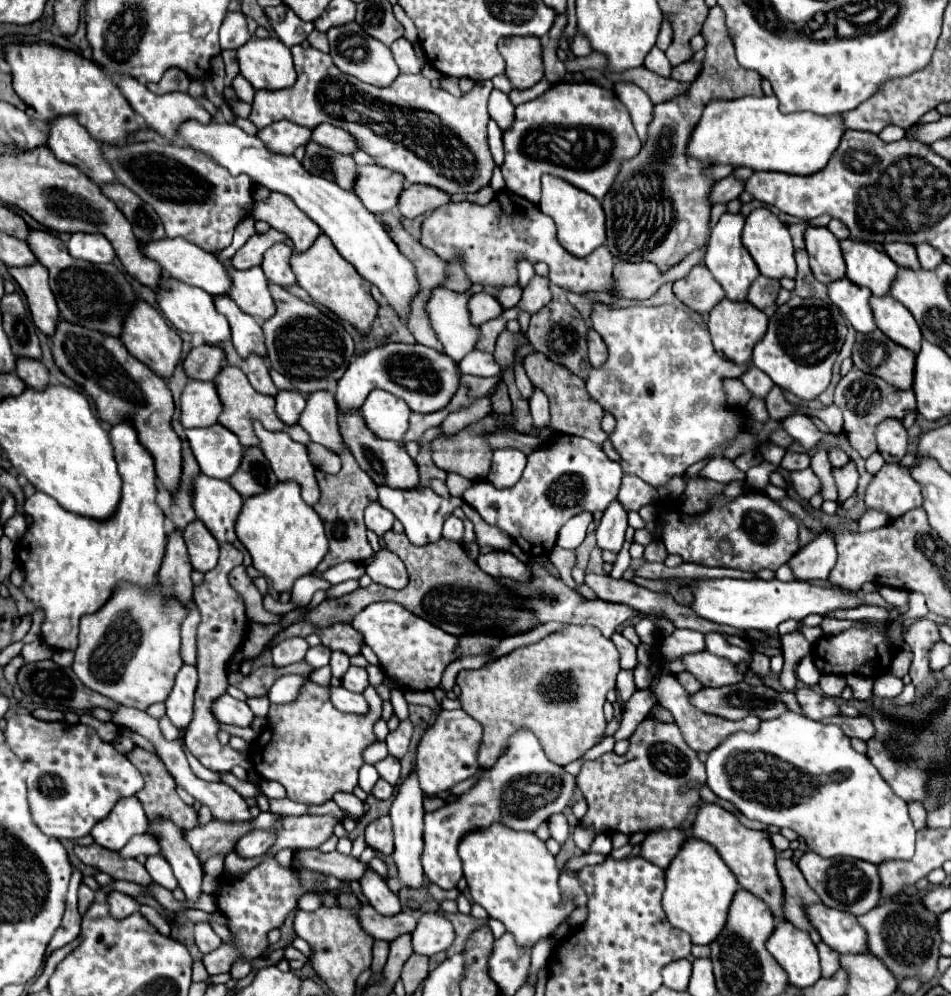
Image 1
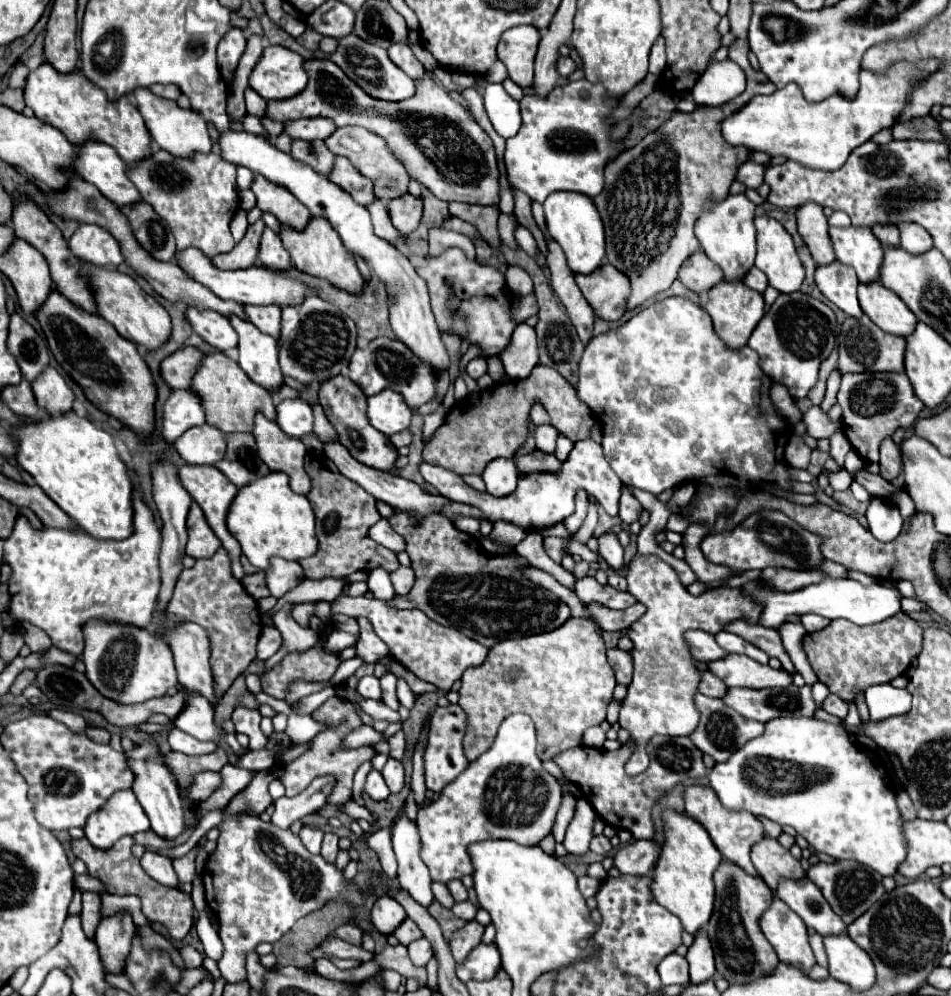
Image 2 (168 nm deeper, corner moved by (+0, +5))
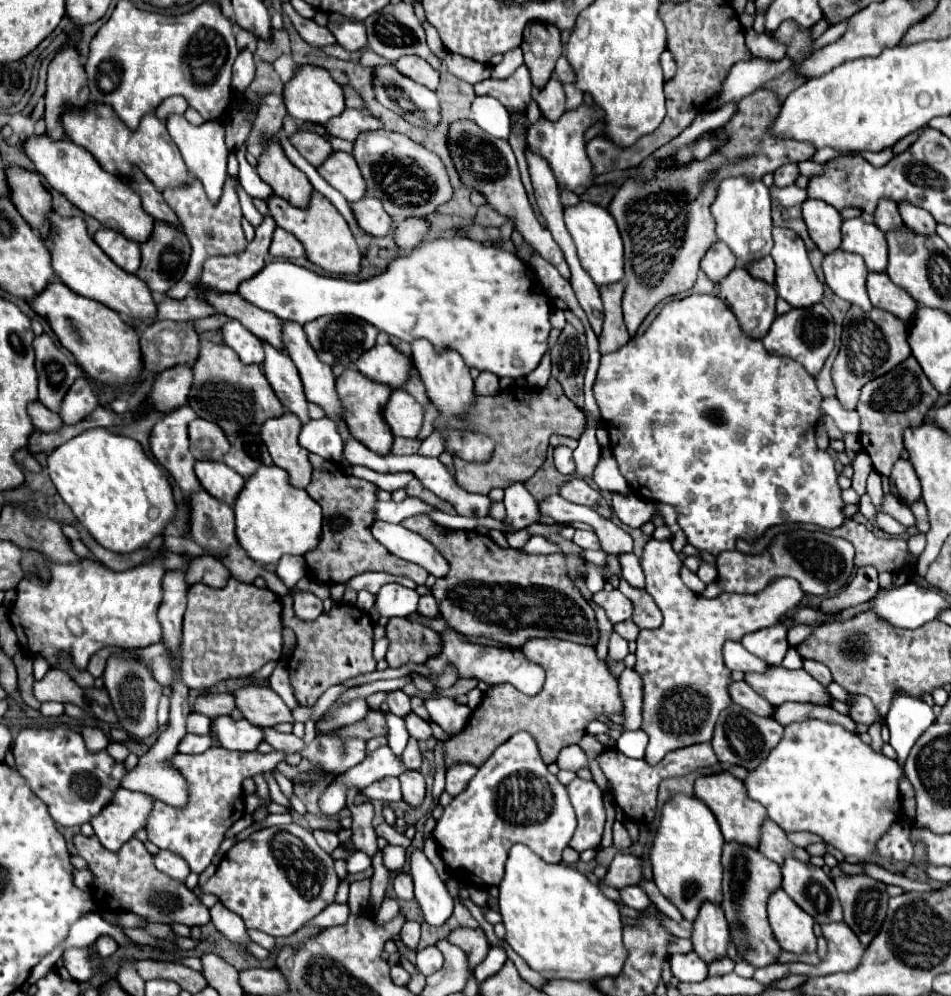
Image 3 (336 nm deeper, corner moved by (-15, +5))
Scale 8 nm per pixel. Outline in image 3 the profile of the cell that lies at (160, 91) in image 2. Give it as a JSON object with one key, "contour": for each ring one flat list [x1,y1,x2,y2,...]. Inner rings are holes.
{"contour":[[176,95,176,97,164,99,164,101,160,103,160,107,154,111,154,115,156,115,160,121,166,121,166,117,168,117,170,113,180,113,180,115,182,115,182,113,186,111,186,107,188,107,186,99,180,97,180,95]]}

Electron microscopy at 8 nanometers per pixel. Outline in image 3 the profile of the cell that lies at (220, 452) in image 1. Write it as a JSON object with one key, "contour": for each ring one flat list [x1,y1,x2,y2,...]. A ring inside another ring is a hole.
{"contour":[[196,419,190,423,190,453,198,461,222,461,230,449,230,441,216,423]]}

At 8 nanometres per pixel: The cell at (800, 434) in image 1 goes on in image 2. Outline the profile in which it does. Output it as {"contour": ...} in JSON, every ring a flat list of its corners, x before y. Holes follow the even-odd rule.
{"contour":[[815,405,803,415,803,423,807,425,807,433,815,439,831,437,833,433,841,429,841,421,831,421,829,415,821,407,815,407]]}

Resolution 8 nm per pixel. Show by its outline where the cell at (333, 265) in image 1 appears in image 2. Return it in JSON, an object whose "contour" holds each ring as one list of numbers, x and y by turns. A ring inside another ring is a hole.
{"contour":[[313,217,309,219,307,227,303,231,295,231,287,225,279,227,279,237,283,241,283,247,289,251,293,265,309,275,315,277,323,277,327,281,331,281,335,287,345,289,349,293,359,293,363,287,363,279,359,275,359,269,355,265,355,257,353,253,349,253,345,249,345,245,341,243,341,237,337,235,337,231,331,227,331,223,325,217]]}

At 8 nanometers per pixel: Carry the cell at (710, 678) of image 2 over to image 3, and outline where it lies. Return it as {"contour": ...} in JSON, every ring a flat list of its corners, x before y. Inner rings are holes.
{"contour":[[746,681,730,683,728,693,736,705,740,705,740,707,756,713,756,715,764,715,764,717,772,715,772,705,766,699,762,699]]}

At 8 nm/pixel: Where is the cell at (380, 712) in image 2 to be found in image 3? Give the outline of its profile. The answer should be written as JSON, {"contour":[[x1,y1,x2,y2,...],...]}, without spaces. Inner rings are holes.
{"contour":[[408,713,408,715,404,715,404,723,406,723,408,733,410,733,414,739,418,739,418,741,428,739,428,737,432,735,430,725,428,725,424,719,420,719,416,713]]}

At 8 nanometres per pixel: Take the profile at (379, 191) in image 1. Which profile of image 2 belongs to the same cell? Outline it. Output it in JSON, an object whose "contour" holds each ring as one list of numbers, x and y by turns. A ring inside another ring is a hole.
{"contour":[[335,157,335,165,333,171,329,173,329,181,343,187,343,191,347,191,359,205,369,205,375,201,373,183,369,183,369,179,359,175,359,171,345,157]]}

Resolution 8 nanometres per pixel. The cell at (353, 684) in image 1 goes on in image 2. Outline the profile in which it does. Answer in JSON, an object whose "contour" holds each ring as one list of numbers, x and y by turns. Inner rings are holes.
{"contour":[[363,677,359,679,359,685,357,685,357,693,365,699,381,699,381,685,379,685,379,679,377,677]]}

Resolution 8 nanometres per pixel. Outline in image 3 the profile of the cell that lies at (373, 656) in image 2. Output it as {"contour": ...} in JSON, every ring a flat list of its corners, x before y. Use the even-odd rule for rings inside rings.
{"contour":[[390,617,386,623,386,639,390,641,386,661,388,667,406,663,424,663,426,657,440,653,440,637,418,623,408,623,406,617]]}

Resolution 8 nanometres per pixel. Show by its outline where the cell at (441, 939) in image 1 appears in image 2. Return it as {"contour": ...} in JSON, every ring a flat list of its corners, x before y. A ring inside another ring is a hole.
{"contour":[[417,939,417,941,409,943,407,949,409,949,411,963,415,967,425,967,427,961,433,957,433,949,431,949,431,943,427,939]]}

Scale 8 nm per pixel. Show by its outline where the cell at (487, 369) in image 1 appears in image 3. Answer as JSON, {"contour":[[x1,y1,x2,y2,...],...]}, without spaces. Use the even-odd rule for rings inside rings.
{"contour":[[480,371,478,379,474,381,474,387,478,391,478,395,496,395,500,385,498,385,498,377,490,371]]}

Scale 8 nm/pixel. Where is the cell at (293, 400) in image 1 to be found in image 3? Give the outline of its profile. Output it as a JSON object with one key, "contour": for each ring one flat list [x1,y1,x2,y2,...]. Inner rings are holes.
{"contour":[[310,419,302,425,300,445,324,459,342,461,342,437,332,419]]}

